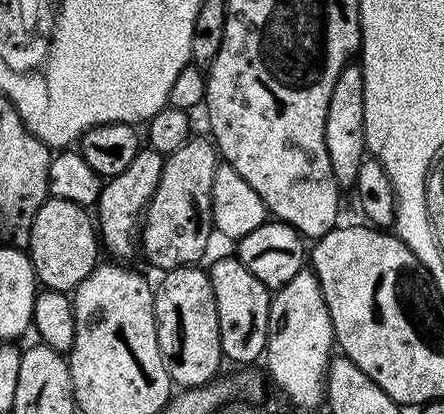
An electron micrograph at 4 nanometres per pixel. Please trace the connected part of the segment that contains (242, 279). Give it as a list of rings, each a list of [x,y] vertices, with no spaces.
[[[234,254],[220,257],[211,268],[208,268],[208,275],[212,294],[216,298],[216,314],[220,322],[220,342],[222,343],[223,357],[229,363],[231,360],[234,364],[242,364],[238,366],[253,365],[250,364],[253,360],[261,361],[266,350],[266,335],[270,329],[271,289],[266,288],[264,282],[260,282],[260,278],[256,278],[256,274],[252,274],[252,270],[248,270],[248,266],[244,266],[244,262],[240,262],[237,255]]]

